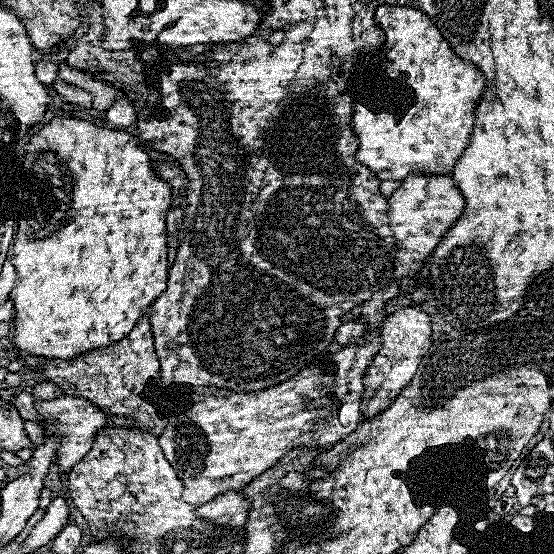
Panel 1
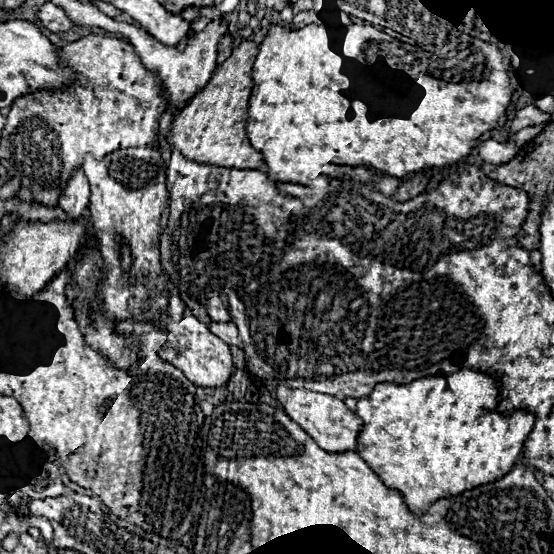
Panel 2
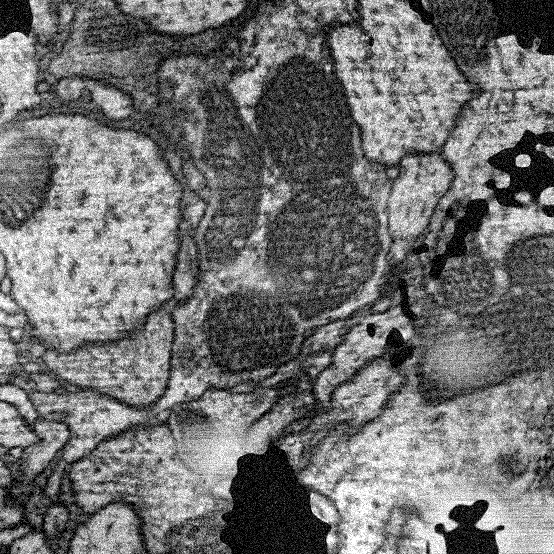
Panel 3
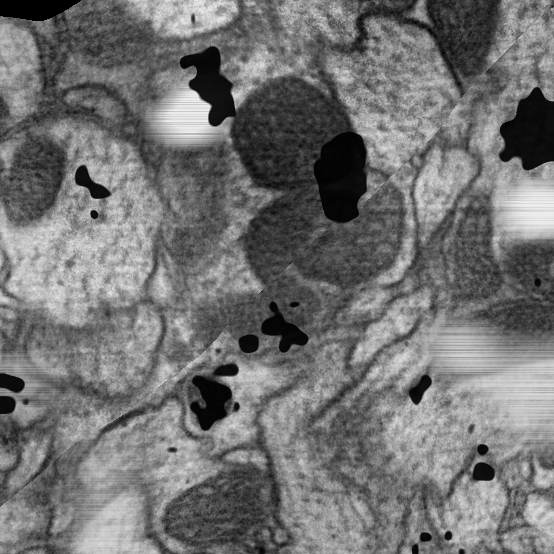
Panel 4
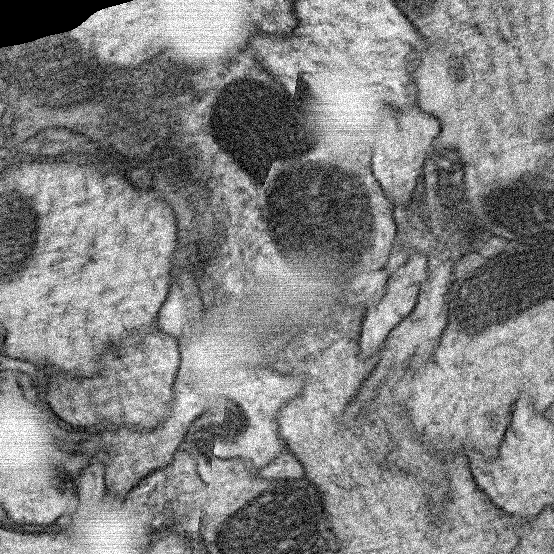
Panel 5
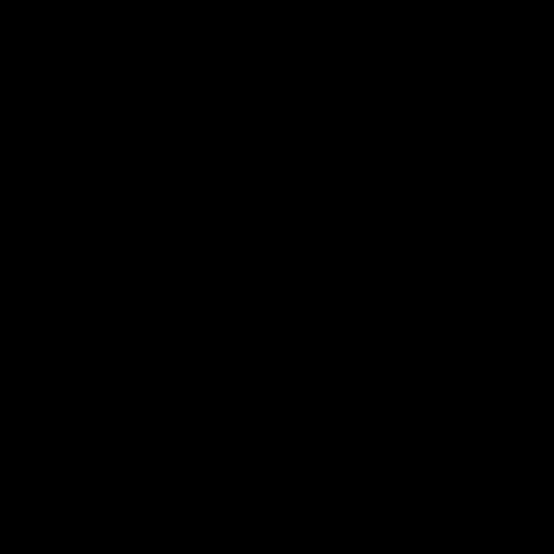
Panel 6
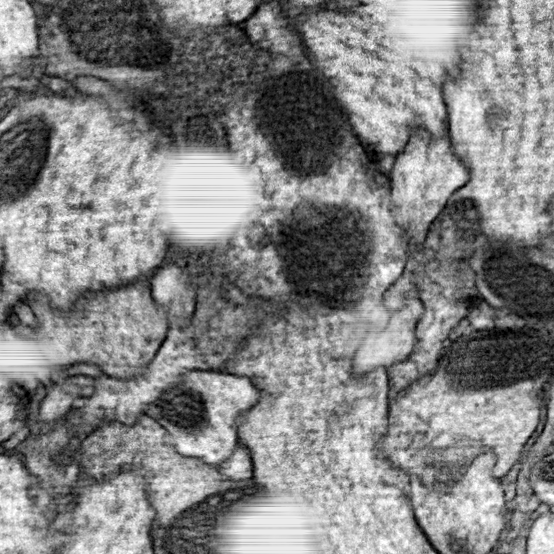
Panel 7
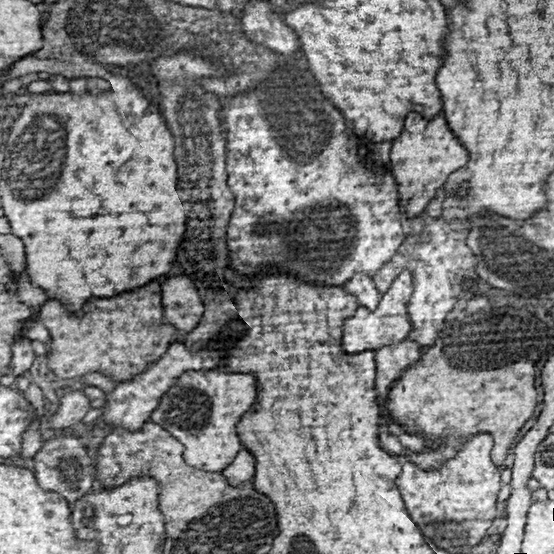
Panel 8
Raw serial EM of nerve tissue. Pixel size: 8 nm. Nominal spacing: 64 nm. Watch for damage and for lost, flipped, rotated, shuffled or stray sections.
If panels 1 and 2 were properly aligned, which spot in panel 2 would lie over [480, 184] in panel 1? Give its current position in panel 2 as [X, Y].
[337, 466]

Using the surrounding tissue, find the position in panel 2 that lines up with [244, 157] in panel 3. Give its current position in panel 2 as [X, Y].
[417, 248]

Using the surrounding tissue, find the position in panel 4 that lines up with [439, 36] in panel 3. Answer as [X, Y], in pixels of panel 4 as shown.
[441, 53]

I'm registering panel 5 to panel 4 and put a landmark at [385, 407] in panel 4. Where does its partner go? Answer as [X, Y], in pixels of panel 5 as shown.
[406, 388]

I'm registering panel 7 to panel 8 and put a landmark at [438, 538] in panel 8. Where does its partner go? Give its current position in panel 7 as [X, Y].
[443, 550]

